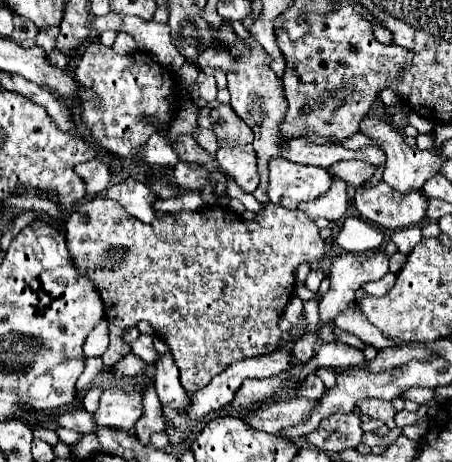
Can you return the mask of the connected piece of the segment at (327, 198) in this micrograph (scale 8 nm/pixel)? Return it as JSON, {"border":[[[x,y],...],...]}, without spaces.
{"border":[[[333,180],[331,190],[311,202],[303,202],[299,208],[305,210],[313,220],[323,216],[327,220],[339,220],[346,213],[348,207],[347,184],[341,180]]]}

